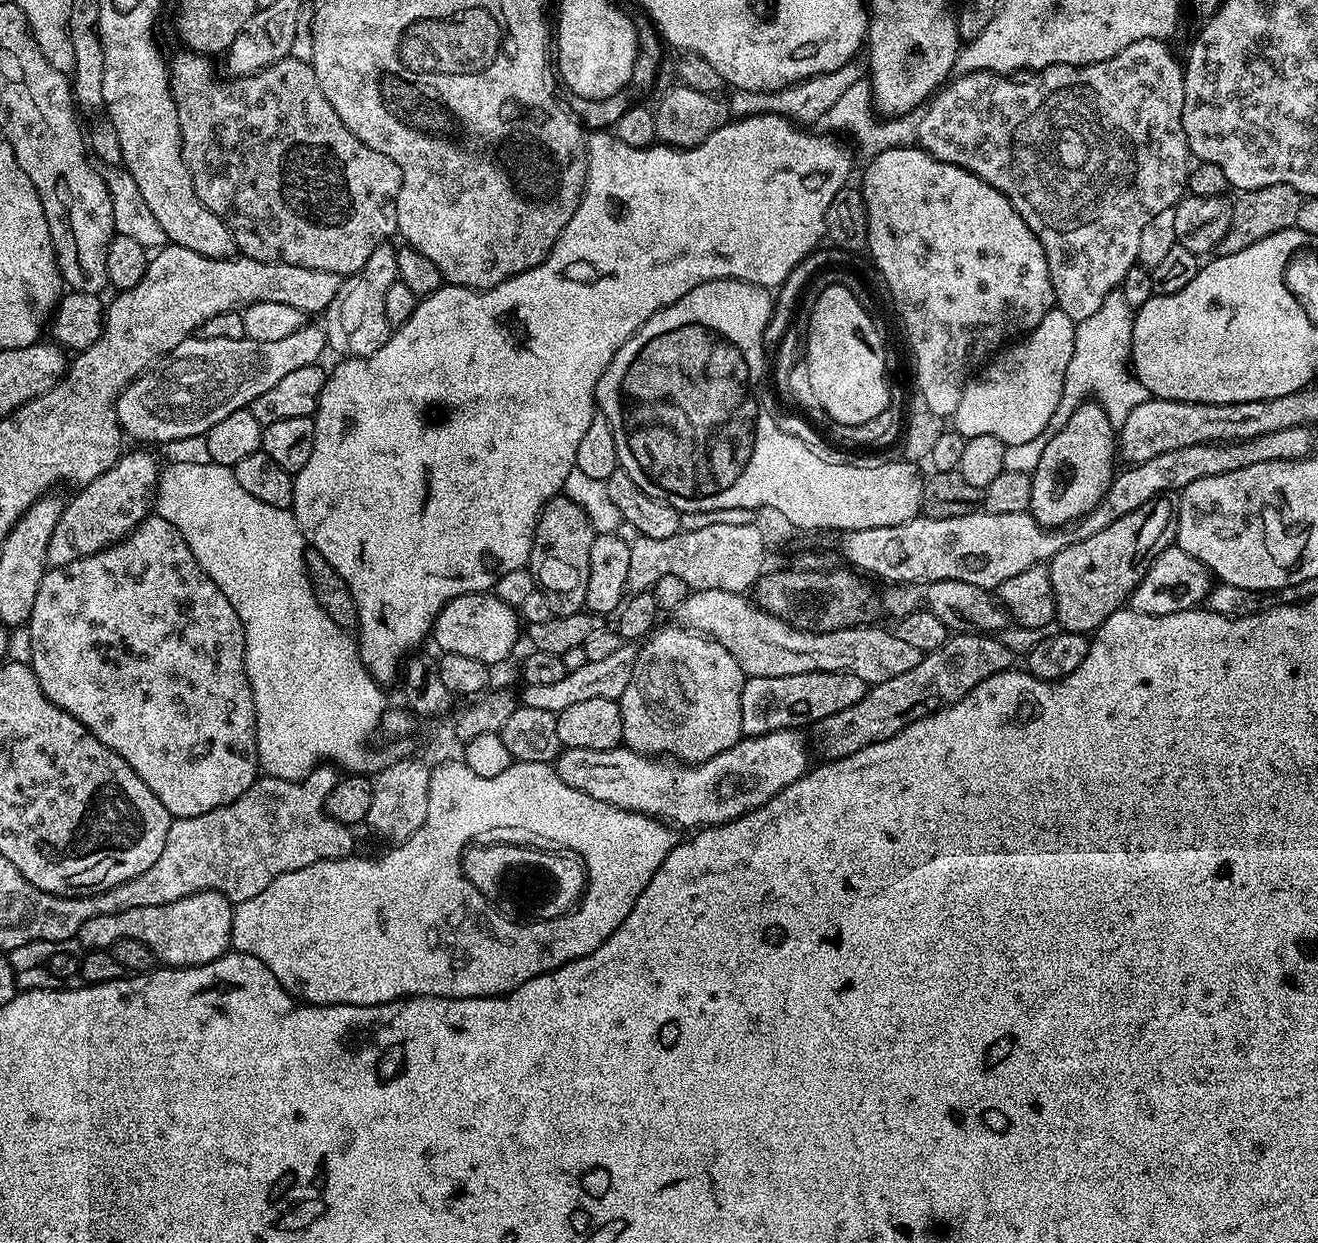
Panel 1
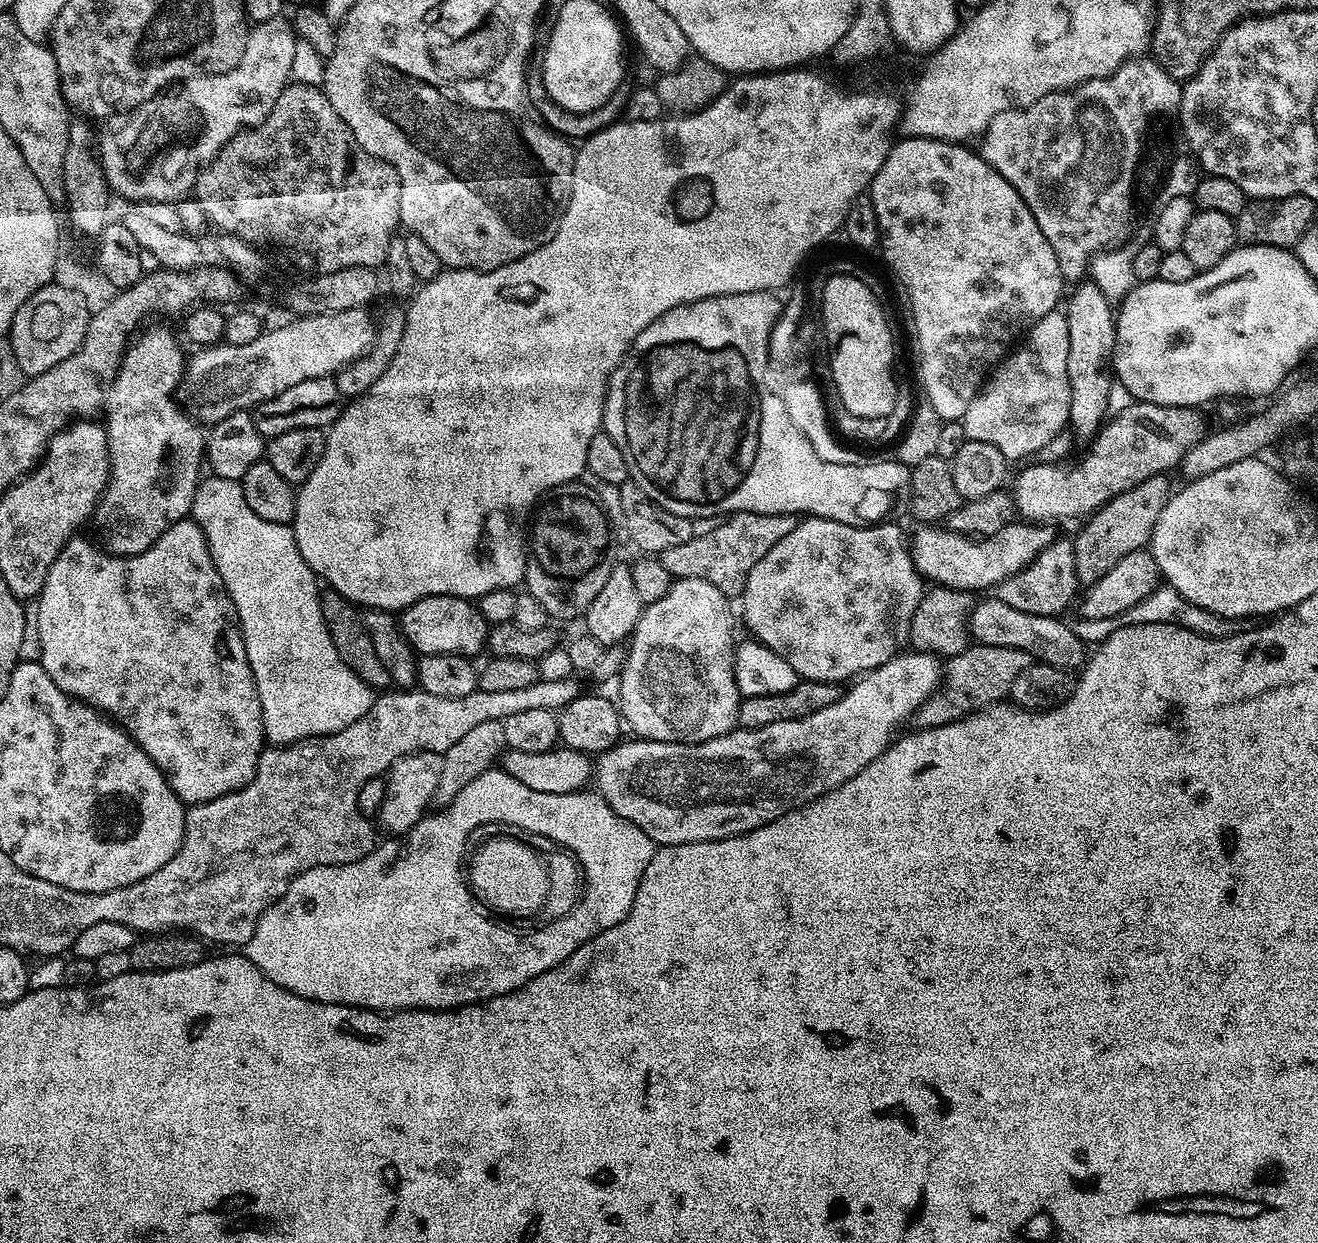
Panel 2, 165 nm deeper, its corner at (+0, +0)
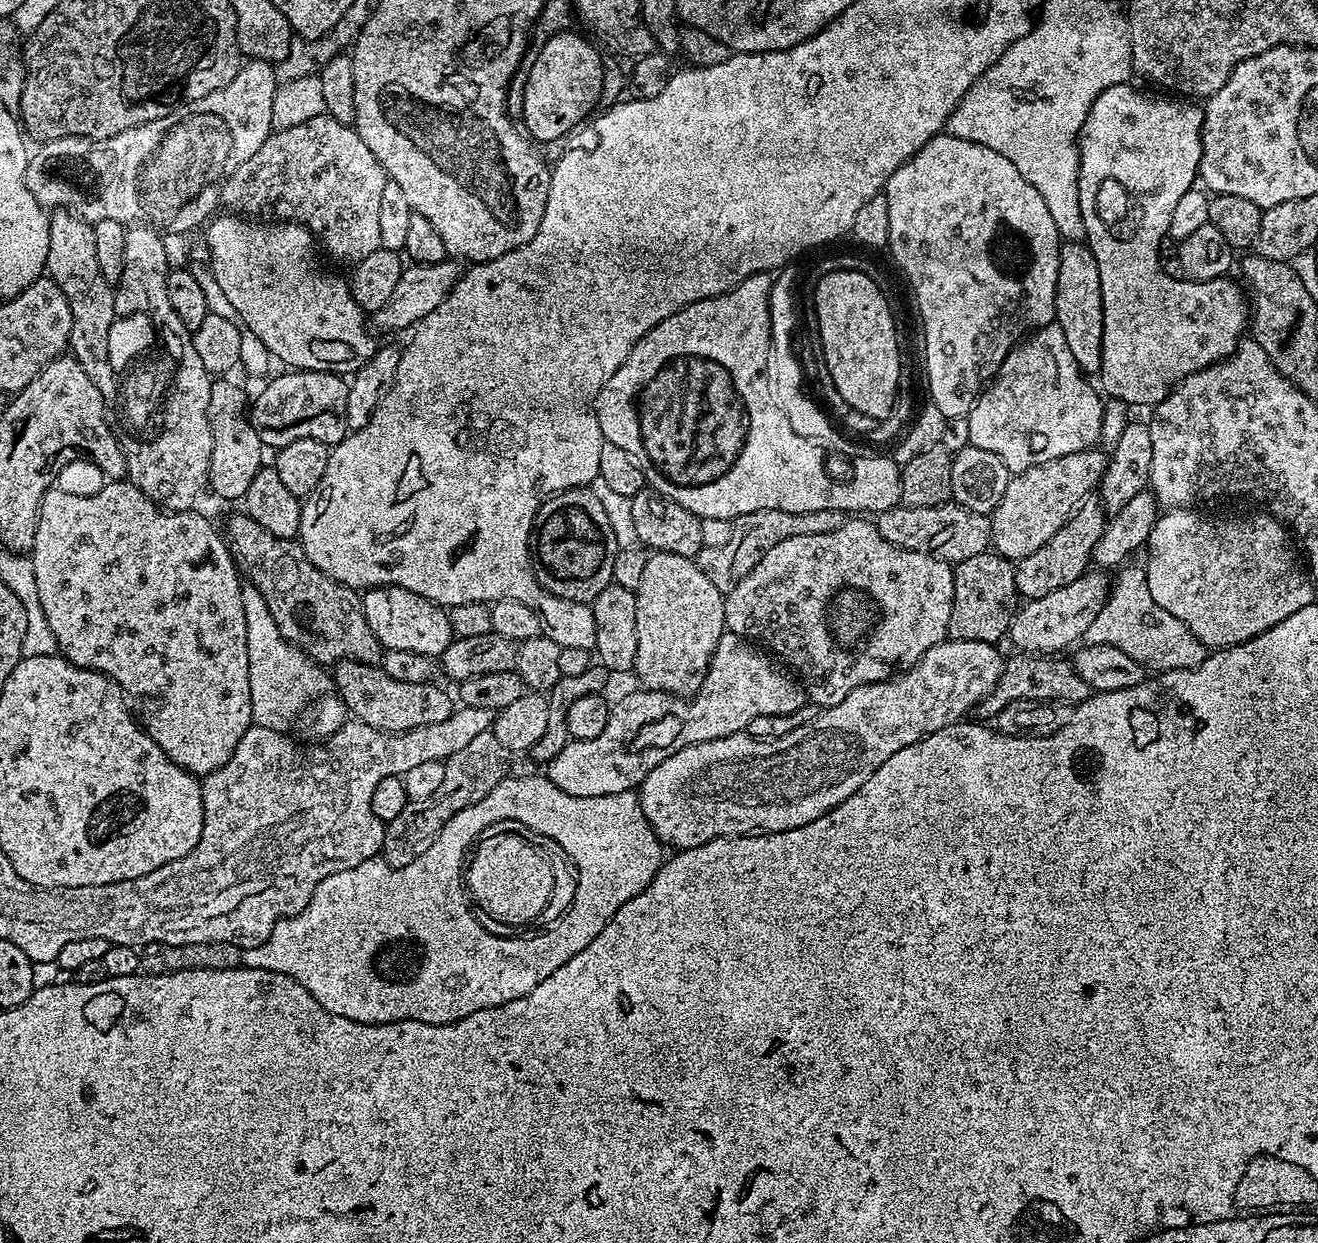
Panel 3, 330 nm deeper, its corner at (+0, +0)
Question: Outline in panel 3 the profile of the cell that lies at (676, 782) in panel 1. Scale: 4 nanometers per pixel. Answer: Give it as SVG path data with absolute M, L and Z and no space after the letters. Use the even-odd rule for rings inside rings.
M949 638L938 646L926 650L926 654L921 660L907 672L901 672L890 680L855 688L850 694L846 694L846 698L842 698L842 702L838 702L838 706L823 709L813 720L806 722L806 726L798 726L798 730L790 730L790 734L786 734L781 740L755 740L744 732L736 732L733 736L726 738L714 738L710 742L698 742L686 746L682 750L678 750L678 754L670 754L670 758L666 758L666 762L654 766L654 770L650 770L650 774L646 774L646 778L638 789L642 814L646 814L646 822L650 822L660 843L672 850L702 846L711 840L729 836L754 836L766 832L785 832L794 830L798 826L806 826L806 822L814 822L814 818L822 818L822 814L826 814L830 810L834 810L834 806L846 802L846 798L855 794L868 781L870 774L874 774L874 770L878 770L878 766L882 766L882 762L886 762L886 758L898 754L898 750L902 750L906 746L914 746L914 742L918 742L924 736L934 734L946 726L961 723L967 717L964 715L967 712L971 713L980 700L986 698L986 694L990 694L990 690L994 690L998 678L1004 672L1006 660L1005 657L1000 657L1000 650L995 644Z

